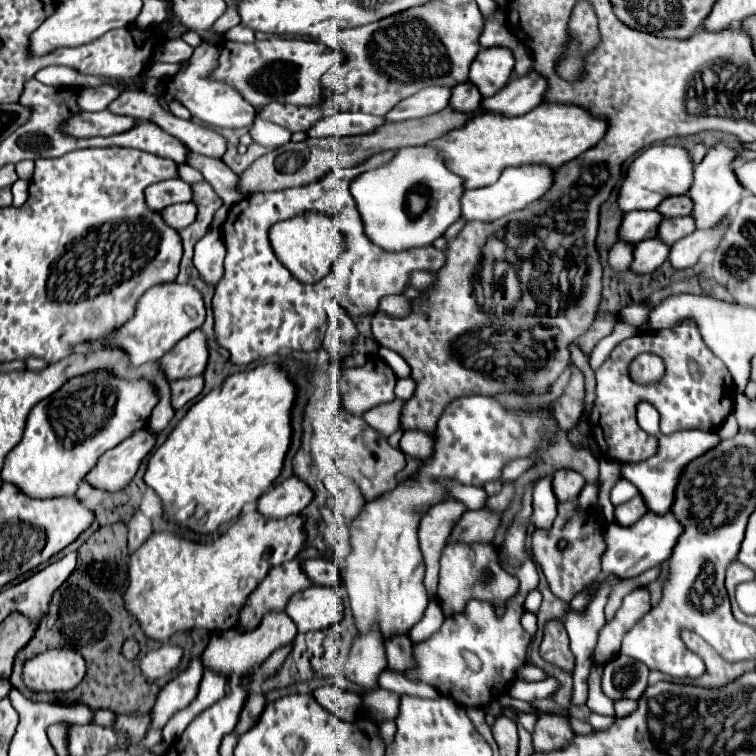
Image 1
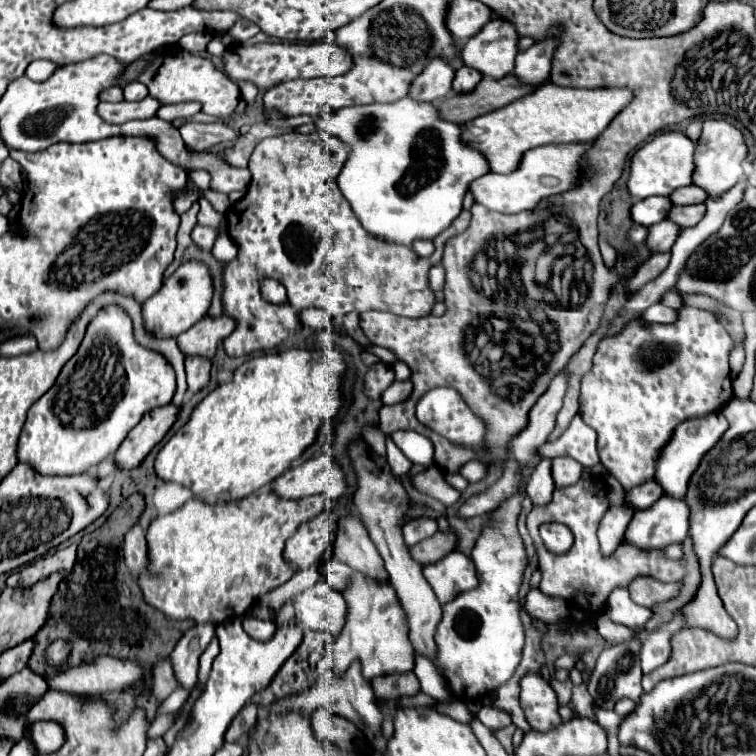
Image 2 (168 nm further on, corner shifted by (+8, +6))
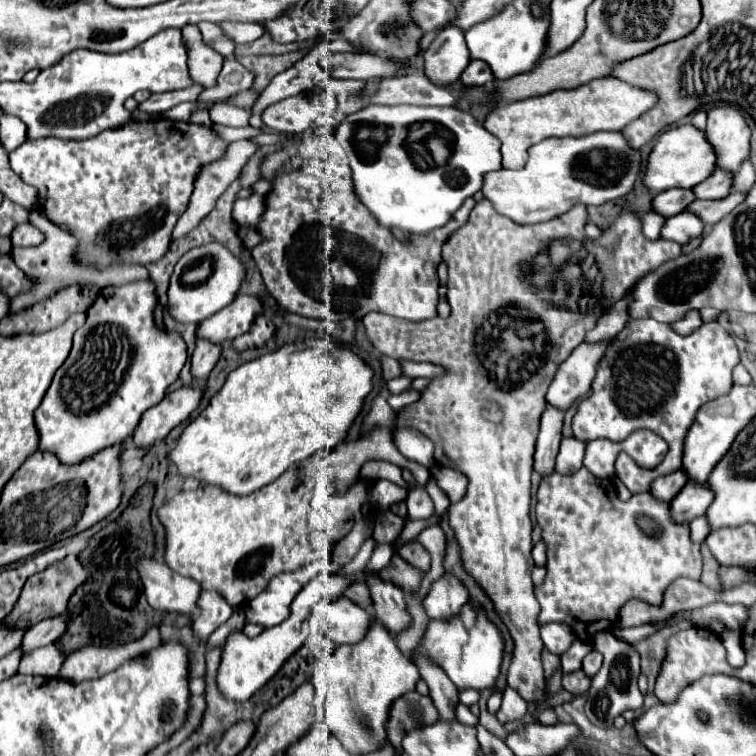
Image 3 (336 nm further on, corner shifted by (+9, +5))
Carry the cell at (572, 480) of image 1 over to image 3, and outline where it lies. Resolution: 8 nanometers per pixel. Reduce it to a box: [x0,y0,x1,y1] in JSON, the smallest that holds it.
[556,437,586,475]

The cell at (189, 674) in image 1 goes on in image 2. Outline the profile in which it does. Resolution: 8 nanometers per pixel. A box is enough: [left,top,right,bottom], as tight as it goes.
[171,624,215,692]

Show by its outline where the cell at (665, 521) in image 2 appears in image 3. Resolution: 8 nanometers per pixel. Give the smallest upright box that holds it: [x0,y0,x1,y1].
[670,481,714,523]

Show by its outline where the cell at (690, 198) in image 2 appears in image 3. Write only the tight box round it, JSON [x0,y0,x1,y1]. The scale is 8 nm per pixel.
[692,167,734,199]

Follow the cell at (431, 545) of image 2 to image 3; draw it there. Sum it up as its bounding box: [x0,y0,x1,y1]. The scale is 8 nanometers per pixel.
[378,555,424,591]

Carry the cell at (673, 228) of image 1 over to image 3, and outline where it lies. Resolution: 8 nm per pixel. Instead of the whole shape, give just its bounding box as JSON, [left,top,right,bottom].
[688,193,746,227]

